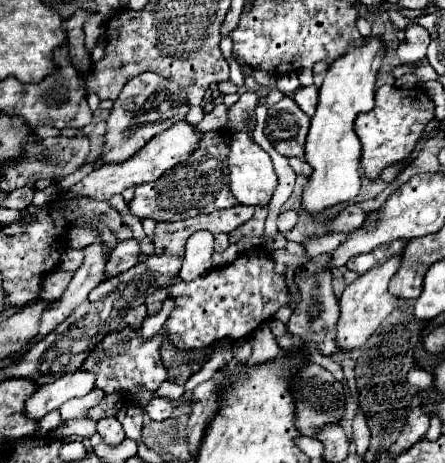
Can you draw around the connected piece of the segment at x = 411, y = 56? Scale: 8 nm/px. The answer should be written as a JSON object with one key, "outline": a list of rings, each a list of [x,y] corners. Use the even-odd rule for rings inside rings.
{"outline":[[[409,26],[405,28],[405,42],[399,44],[397,48],[397,56],[403,64],[413,64],[425,58],[427,46],[429,46],[429,34],[427,30],[423,30],[421,26]]]}

